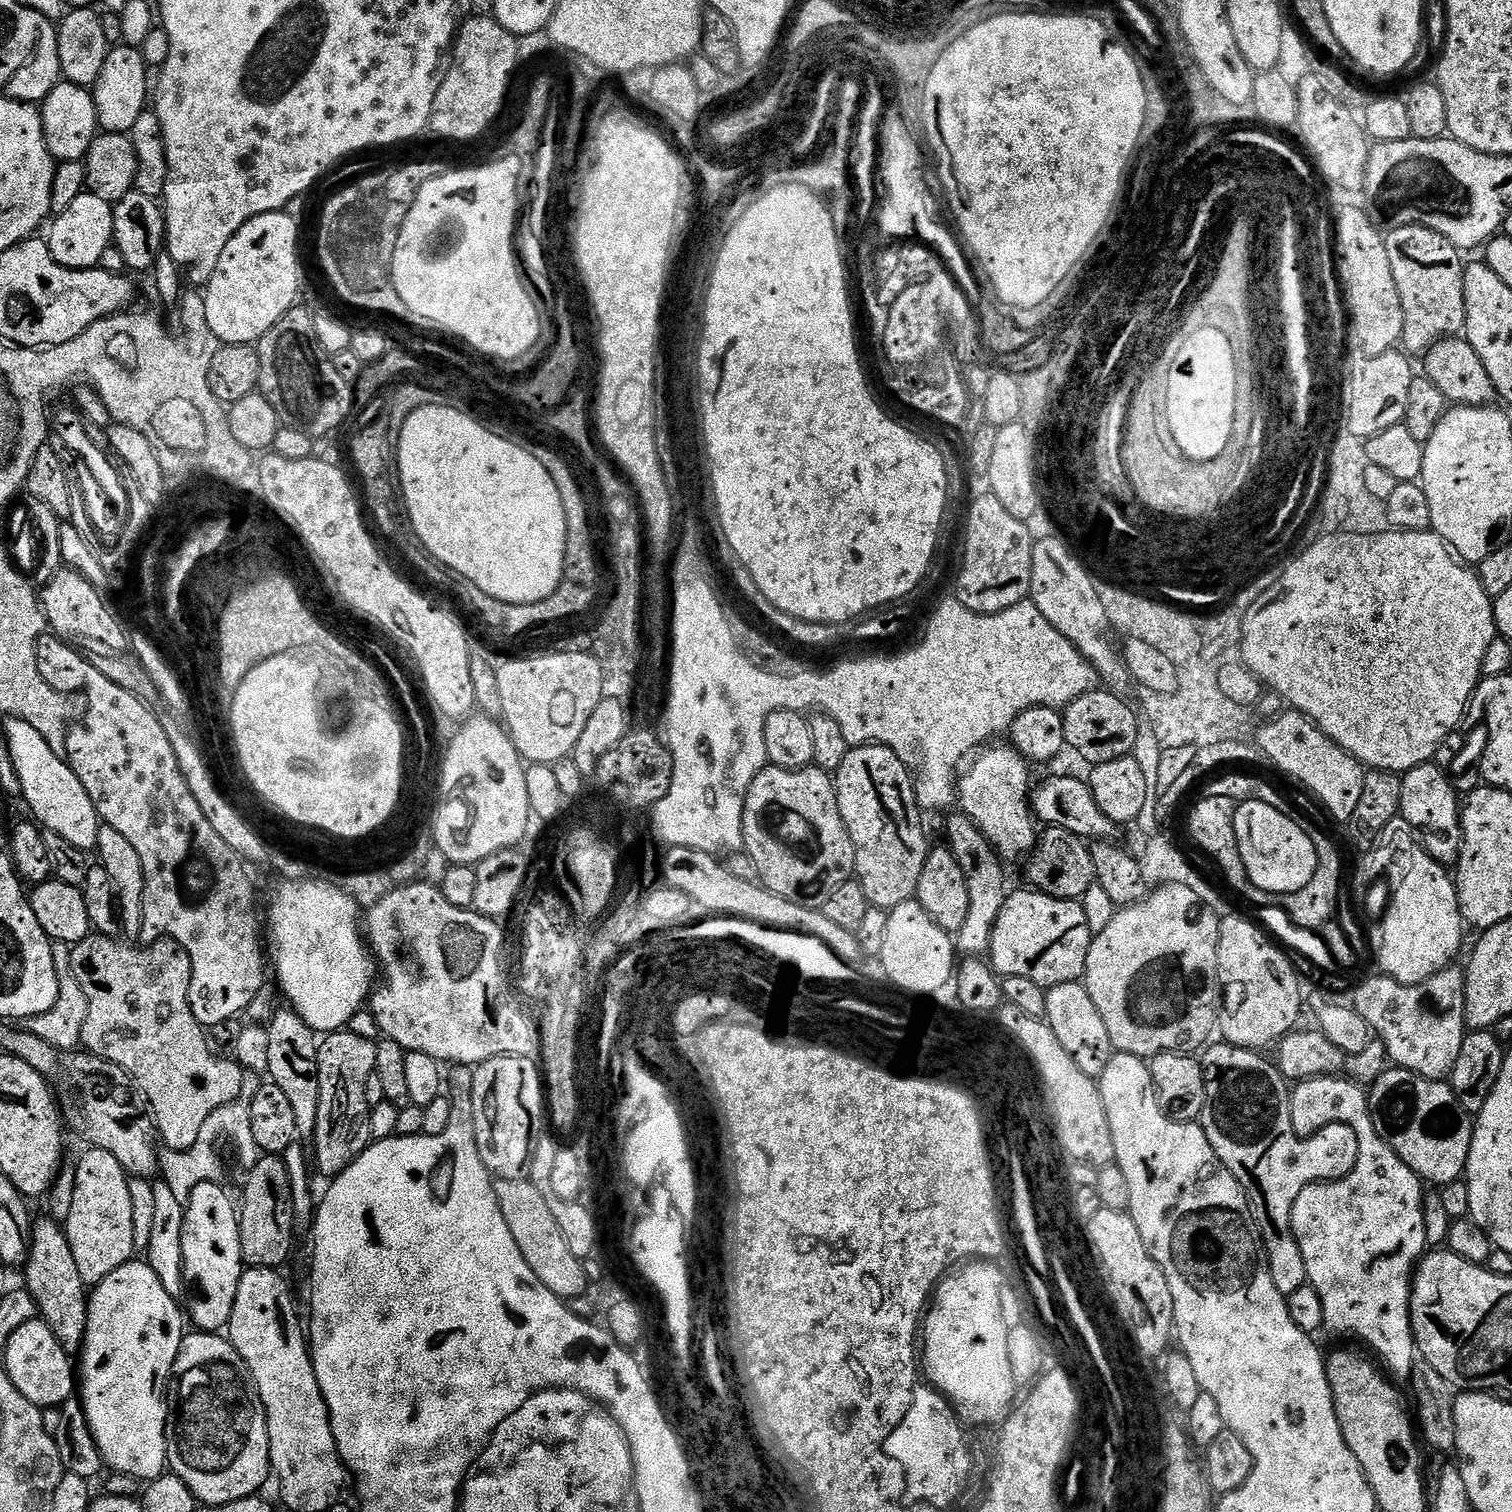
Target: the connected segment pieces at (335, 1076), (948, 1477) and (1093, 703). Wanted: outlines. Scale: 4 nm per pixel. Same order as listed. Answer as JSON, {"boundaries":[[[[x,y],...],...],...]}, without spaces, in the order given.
{"boundaries":[[[[341,1030],[327,1033],[319,1045],[318,1126],[310,1137],[310,1148],[312,1152],[316,1151],[315,1171],[320,1171],[327,1178],[335,1178],[342,1175],[373,1143],[370,1134],[372,1110],[366,1102],[366,1084],[376,1071],[377,1041],[362,1038],[350,1030]]],[[[920,1386],[912,1396],[910,1410],[904,1415],[904,1423],[898,1432],[898,1459],[908,1479],[907,1499],[912,1499],[917,1506],[959,1500],[965,1484],[969,1483],[972,1460],[968,1457],[968,1444],[955,1414],[953,1405],[935,1388]]],[[[1093,690],[1091,692],[1087,692],[1086,694],[1082,694],[1078,698],[1074,698],[1074,702],[1070,702],[1067,708],[1063,709],[1062,715],[1064,718],[1064,729],[1066,730],[1066,738],[1064,739],[1065,745],[1069,749],[1073,748],[1074,751],[1077,752],[1078,755],[1081,756],[1082,759],[1088,763],[1088,766],[1095,766],[1097,764],[1101,764],[1102,762],[1114,762],[1114,758],[1122,758],[1123,756],[1131,756],[1135,750],[1135,742],[1138,739],[1138,734],[1140,730],[1138,728],[1138,712],[1137,709],[1132,709],[1130,705],[1127,704],[1126,701],[1123,700],[1124,696],[1117,694],[1112,690],[1103,690],[1104,692],[1100,692],[1101,690]]]]}

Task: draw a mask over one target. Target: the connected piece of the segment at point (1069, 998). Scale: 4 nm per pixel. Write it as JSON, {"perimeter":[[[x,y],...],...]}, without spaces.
{"perimeter":[[[1066,982],[1047,989],[1044,1020],[1082,1072],[1092,1079],[1099,1079],[1106,1068],[1106,1062],[1114,1054],[1114,1049],[1106,1022],[1102,1022],[1102,1014],[1098,1014],[1098,1006],[1094,1006],[1094,998],[1090,998],[1083,983]]]}

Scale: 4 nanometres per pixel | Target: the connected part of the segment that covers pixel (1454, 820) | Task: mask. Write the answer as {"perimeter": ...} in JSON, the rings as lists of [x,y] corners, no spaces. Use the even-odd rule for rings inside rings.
{"perimeter":[[[1429,762],[1414,766],[1402,776],[1402,806],[1400,816],[1410,822],[1417,833],[1429,832],[1432,836],[1444,836],[1444,840],[1427,841],[1428,852],[1438,863],[1445,866],[1455,865],[1460,858],[1460,810],[1461,797],[1456,797],[1452,784],[1448,781],[1449,773],[1445,769]]]}

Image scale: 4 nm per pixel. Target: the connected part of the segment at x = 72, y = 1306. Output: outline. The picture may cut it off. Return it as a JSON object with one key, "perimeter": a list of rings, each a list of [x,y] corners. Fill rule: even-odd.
{"perimeter":[[[37,1219],[33,1223],[32,1245],[28,1248],[28,1258],[22,1271],[23,1283],[34,1298],[39,1319],[53,1331],[62,1350],[69,1354],[79,1353],[86,1338],[90,1292],[82,1282],[82,1274],[78,1274],[78,1265],[74,1262],[74,1250],[70,1250],[68,1236],[55,1220]]]}

